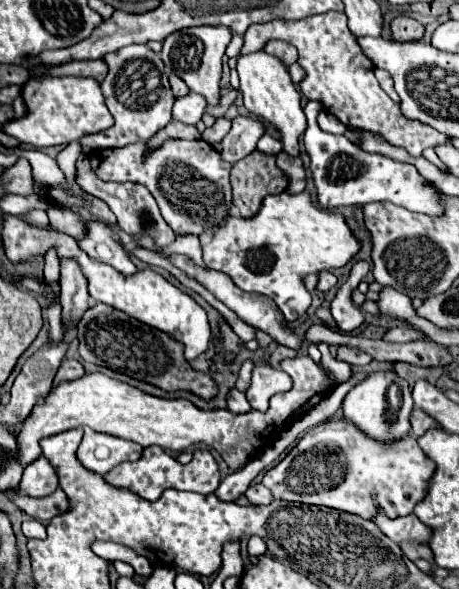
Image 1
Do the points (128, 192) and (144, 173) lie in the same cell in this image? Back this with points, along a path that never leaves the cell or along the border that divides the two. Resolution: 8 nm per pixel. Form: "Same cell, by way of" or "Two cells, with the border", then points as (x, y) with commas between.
Two cells, with the border (95, 172), (97, 177), (103, 181), (133, 182), (144, 185), (149, 189), (151, 195), (155, 197), (155, 201), (157, 201), (162, 214)

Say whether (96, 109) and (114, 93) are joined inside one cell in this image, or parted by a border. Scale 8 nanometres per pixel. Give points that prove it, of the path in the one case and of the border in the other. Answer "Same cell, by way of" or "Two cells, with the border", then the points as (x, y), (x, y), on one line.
Two cells, with the border (78, 142), (82, 134), (98, 133), (113, 126), (114, 119), (105, 103), (100, 82)

